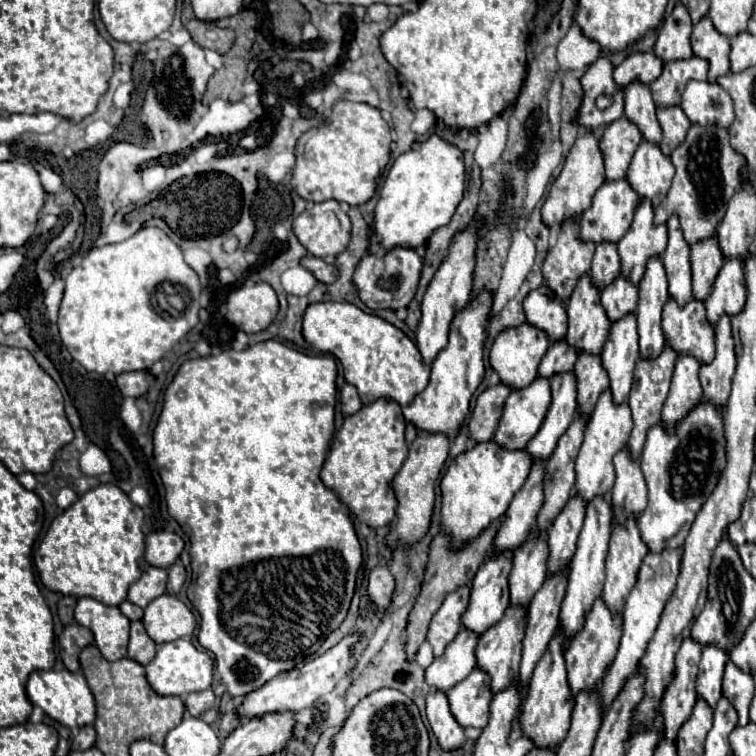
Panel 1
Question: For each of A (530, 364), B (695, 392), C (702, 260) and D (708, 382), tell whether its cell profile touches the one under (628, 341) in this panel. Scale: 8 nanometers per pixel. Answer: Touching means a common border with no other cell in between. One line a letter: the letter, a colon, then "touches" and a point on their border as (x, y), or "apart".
A: apart
B: apart
C: apart
D: apart

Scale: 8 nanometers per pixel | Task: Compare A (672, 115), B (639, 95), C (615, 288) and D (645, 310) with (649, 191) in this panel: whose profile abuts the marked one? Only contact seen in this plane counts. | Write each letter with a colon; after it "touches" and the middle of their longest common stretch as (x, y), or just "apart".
A: touches (662, 150)
B: touches (651, 141)
C: apart
D: apart

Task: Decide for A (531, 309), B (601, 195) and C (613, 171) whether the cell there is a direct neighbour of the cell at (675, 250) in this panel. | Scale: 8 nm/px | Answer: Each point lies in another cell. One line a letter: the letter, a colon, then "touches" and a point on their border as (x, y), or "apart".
A: apart
B: apart
C: apart

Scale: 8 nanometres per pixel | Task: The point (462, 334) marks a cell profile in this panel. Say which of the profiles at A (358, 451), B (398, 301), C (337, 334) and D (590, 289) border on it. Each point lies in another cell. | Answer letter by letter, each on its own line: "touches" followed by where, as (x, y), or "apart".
A: touches (403, 416)
B: apart
C: touches (422, 390)
D: apart

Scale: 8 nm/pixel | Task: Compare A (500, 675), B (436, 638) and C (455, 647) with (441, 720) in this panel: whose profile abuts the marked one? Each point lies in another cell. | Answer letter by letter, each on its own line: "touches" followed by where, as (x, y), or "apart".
A: apart
B: apart
C: touches (439, 689)

